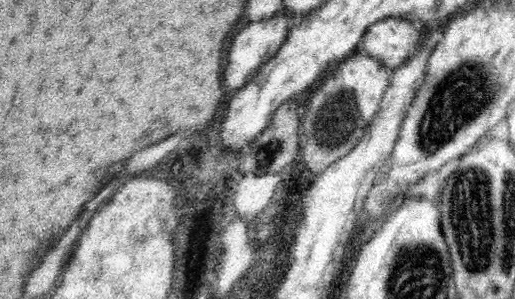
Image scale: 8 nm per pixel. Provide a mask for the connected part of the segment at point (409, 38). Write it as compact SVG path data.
M388 18L374 23L366 31L360 51L394 69L418 50L422 40L423 33L418 32L410 21Z

